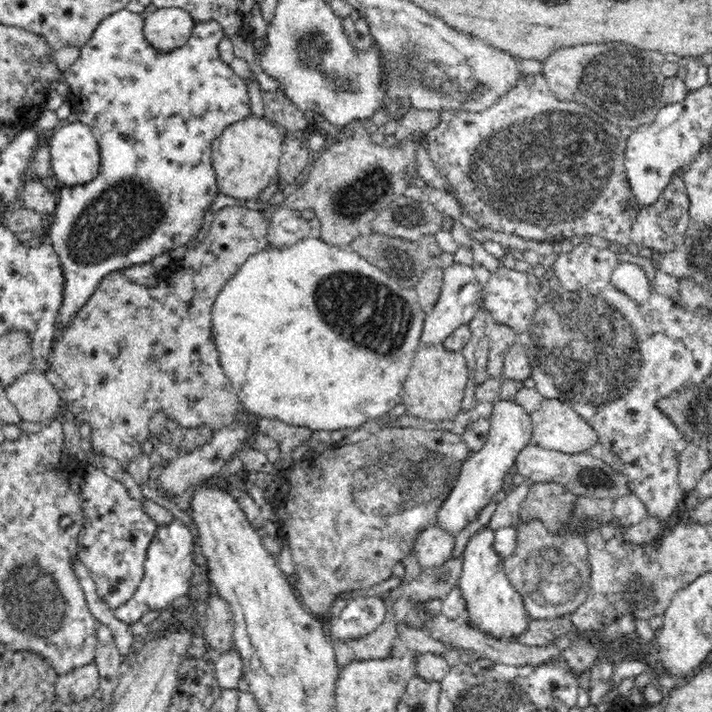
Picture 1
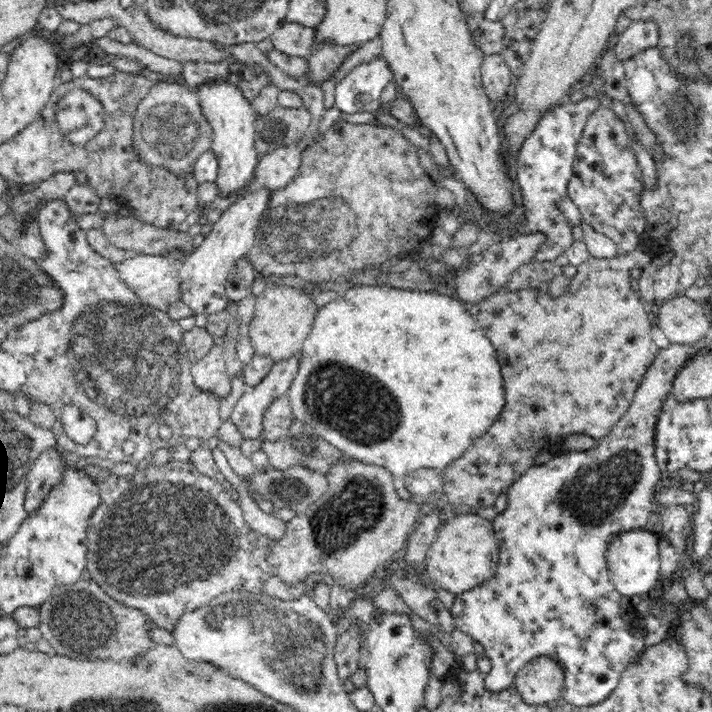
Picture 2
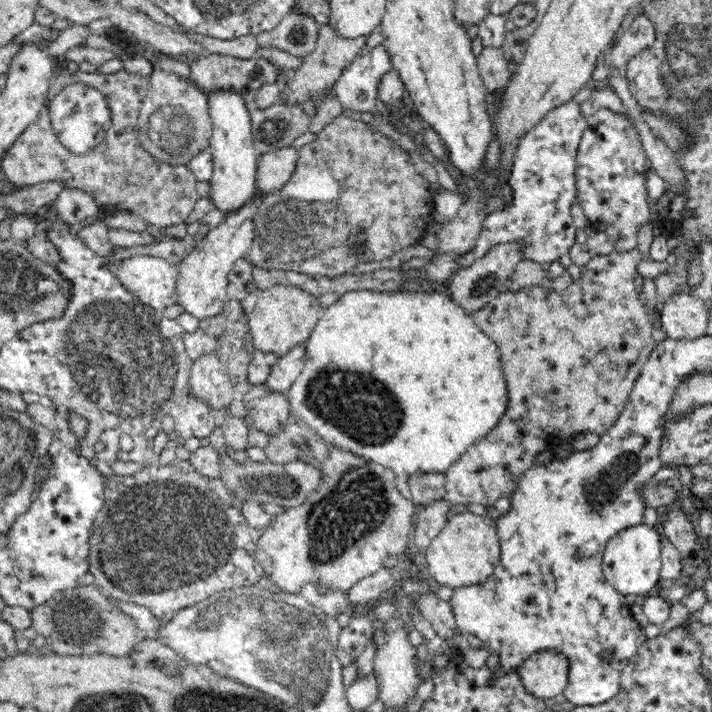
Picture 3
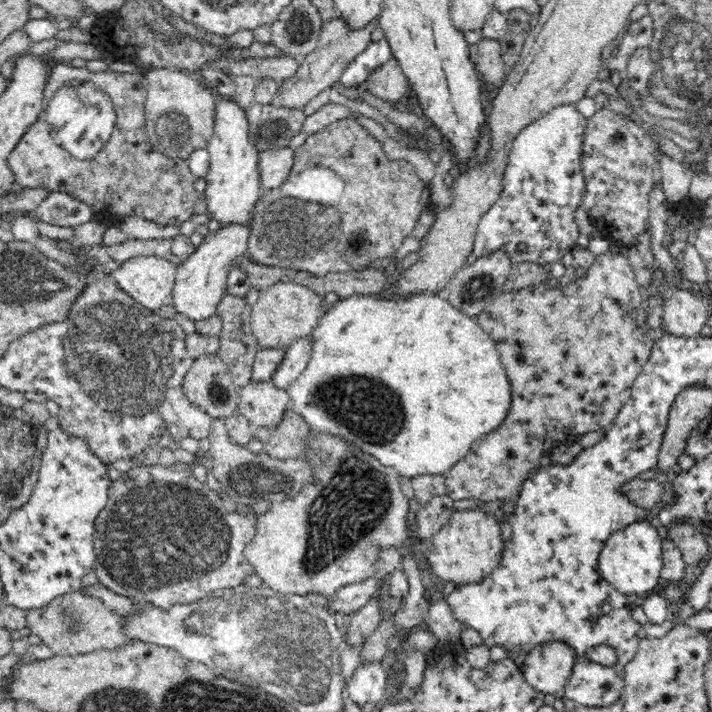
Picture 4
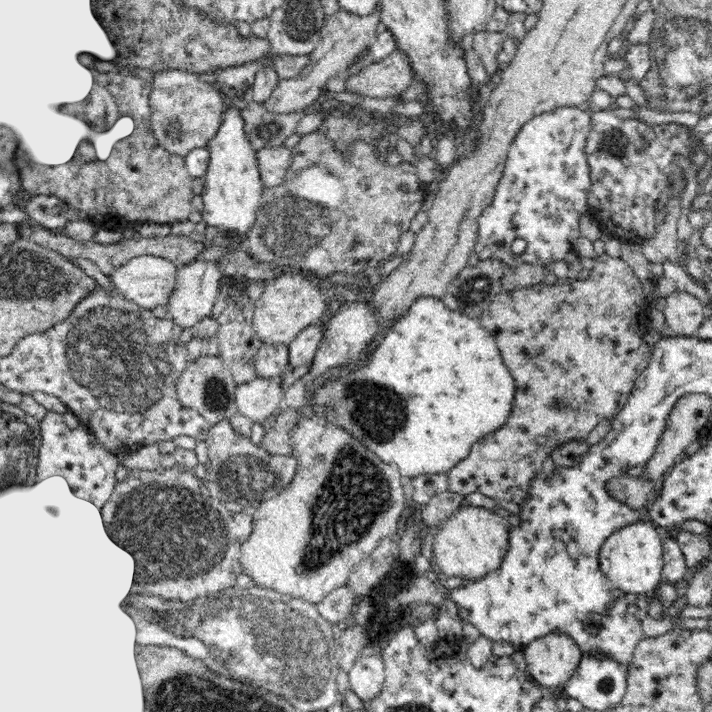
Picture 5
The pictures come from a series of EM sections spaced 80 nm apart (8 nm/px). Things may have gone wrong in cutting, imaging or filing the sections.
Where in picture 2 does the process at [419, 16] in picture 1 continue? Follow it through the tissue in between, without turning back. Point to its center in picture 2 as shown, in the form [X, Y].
[287, 650]

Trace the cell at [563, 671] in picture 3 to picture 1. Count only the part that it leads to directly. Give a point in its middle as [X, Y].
[167, 27]

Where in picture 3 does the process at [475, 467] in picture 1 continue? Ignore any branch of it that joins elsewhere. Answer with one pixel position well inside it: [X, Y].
[202, 279]

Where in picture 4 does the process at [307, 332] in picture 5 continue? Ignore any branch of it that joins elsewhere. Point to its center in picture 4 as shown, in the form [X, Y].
[297, 357]

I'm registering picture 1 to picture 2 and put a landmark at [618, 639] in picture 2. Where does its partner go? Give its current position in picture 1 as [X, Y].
[88, 79]

